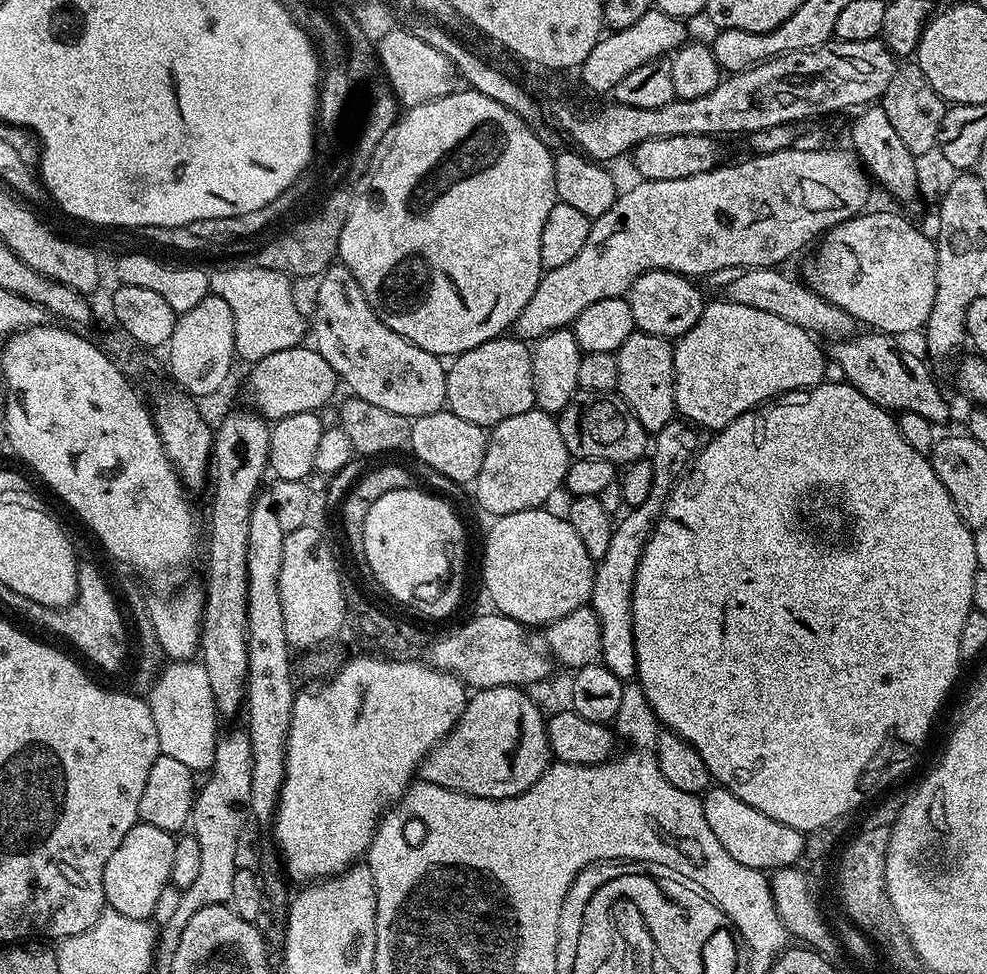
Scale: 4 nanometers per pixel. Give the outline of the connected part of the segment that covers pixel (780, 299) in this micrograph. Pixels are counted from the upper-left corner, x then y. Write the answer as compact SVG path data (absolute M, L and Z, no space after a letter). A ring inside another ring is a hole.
M727 268L711 272L706 284L716 291L721 300L729 300L742 306L754 306L754 310L766 310L770 314L778 314L778 318L786 318L786 322L794 322L794 326L802 326L817 337L847 338L857 331L857 321L852 319L846 310L834 306L826 298L809 288L801 279L787 276L774 268Z

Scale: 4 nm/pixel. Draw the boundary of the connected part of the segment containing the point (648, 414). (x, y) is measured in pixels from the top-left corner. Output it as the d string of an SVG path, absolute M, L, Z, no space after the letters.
M642 331L630 333L626 342L617 350L618 395L628 403L628 409L642 422L644 431L655 434L662 430L677 415L674 398L674 354L673 345L665 337L646 334Z

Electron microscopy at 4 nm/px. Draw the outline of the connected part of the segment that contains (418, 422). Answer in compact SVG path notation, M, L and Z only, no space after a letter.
M441 410L434 414L417 416L412 420L408 444L413 454L430 471L437 472L456 484L471 485L478 470L482 470L482 458L486 458L488 438L489 433L474 422L466 422L466 418L458 418L458 414Z

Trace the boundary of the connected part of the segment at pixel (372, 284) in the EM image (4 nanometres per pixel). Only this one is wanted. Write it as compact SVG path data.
M454 90L449 96L431 100L407 109L393 125L383 149L384 157L377 159L372 181L368 184L368 192L353 199L348 209L346 226L342 226L342 238L338 260L348 268L350 274L357 279L365 294L366 302L376 312L378 318L402 338L441 358L455 358L466 350L474 350L474 346L482 346L482 342L490 342L503 337L504 332L515 325L518 314L530 302L530 294L538 286L542 269L540 267L540 251L542 250L542 226L546 226L546 217L558 201L554 186L554 152L548 149L533 129L525 124L506 106L494 102L494 98L486 98L486 94L478 94L471 90Z

